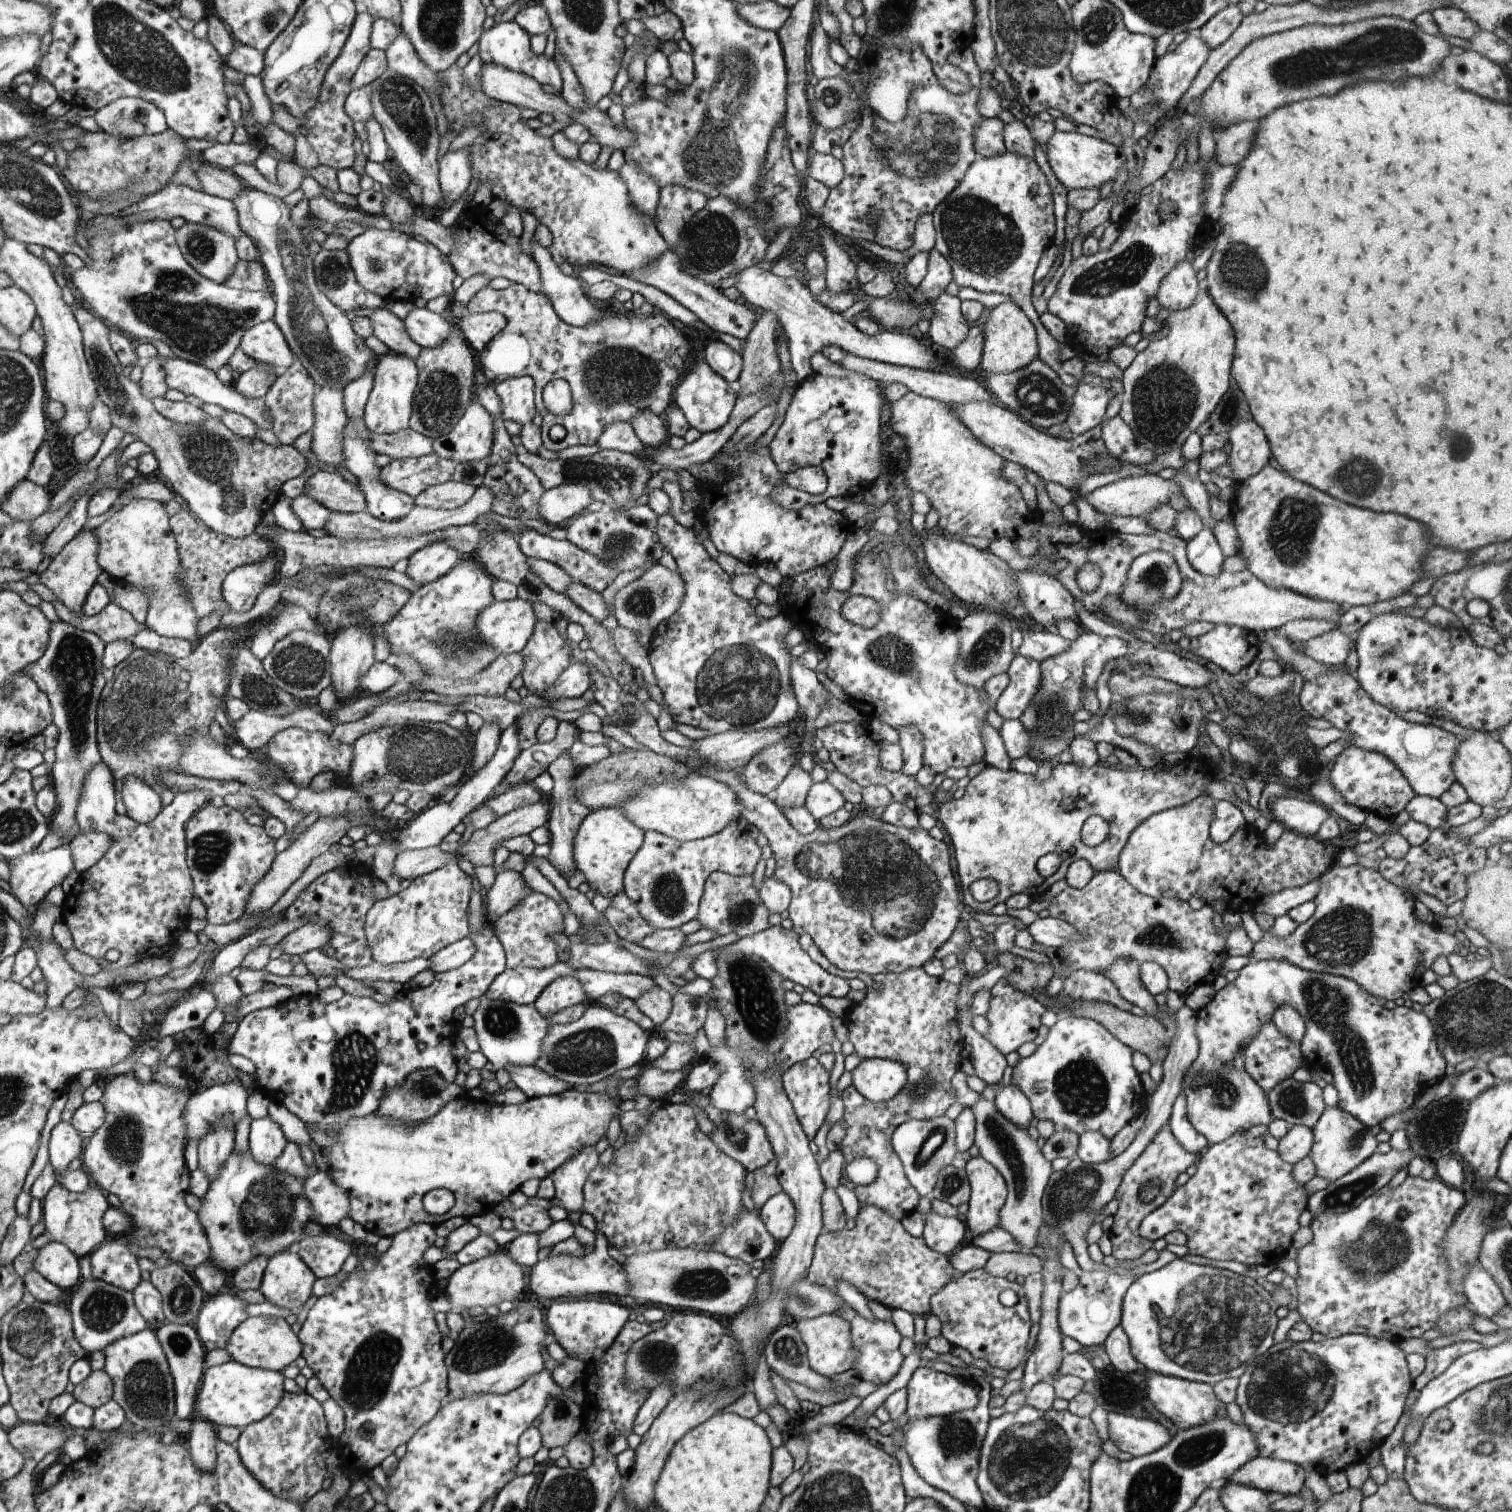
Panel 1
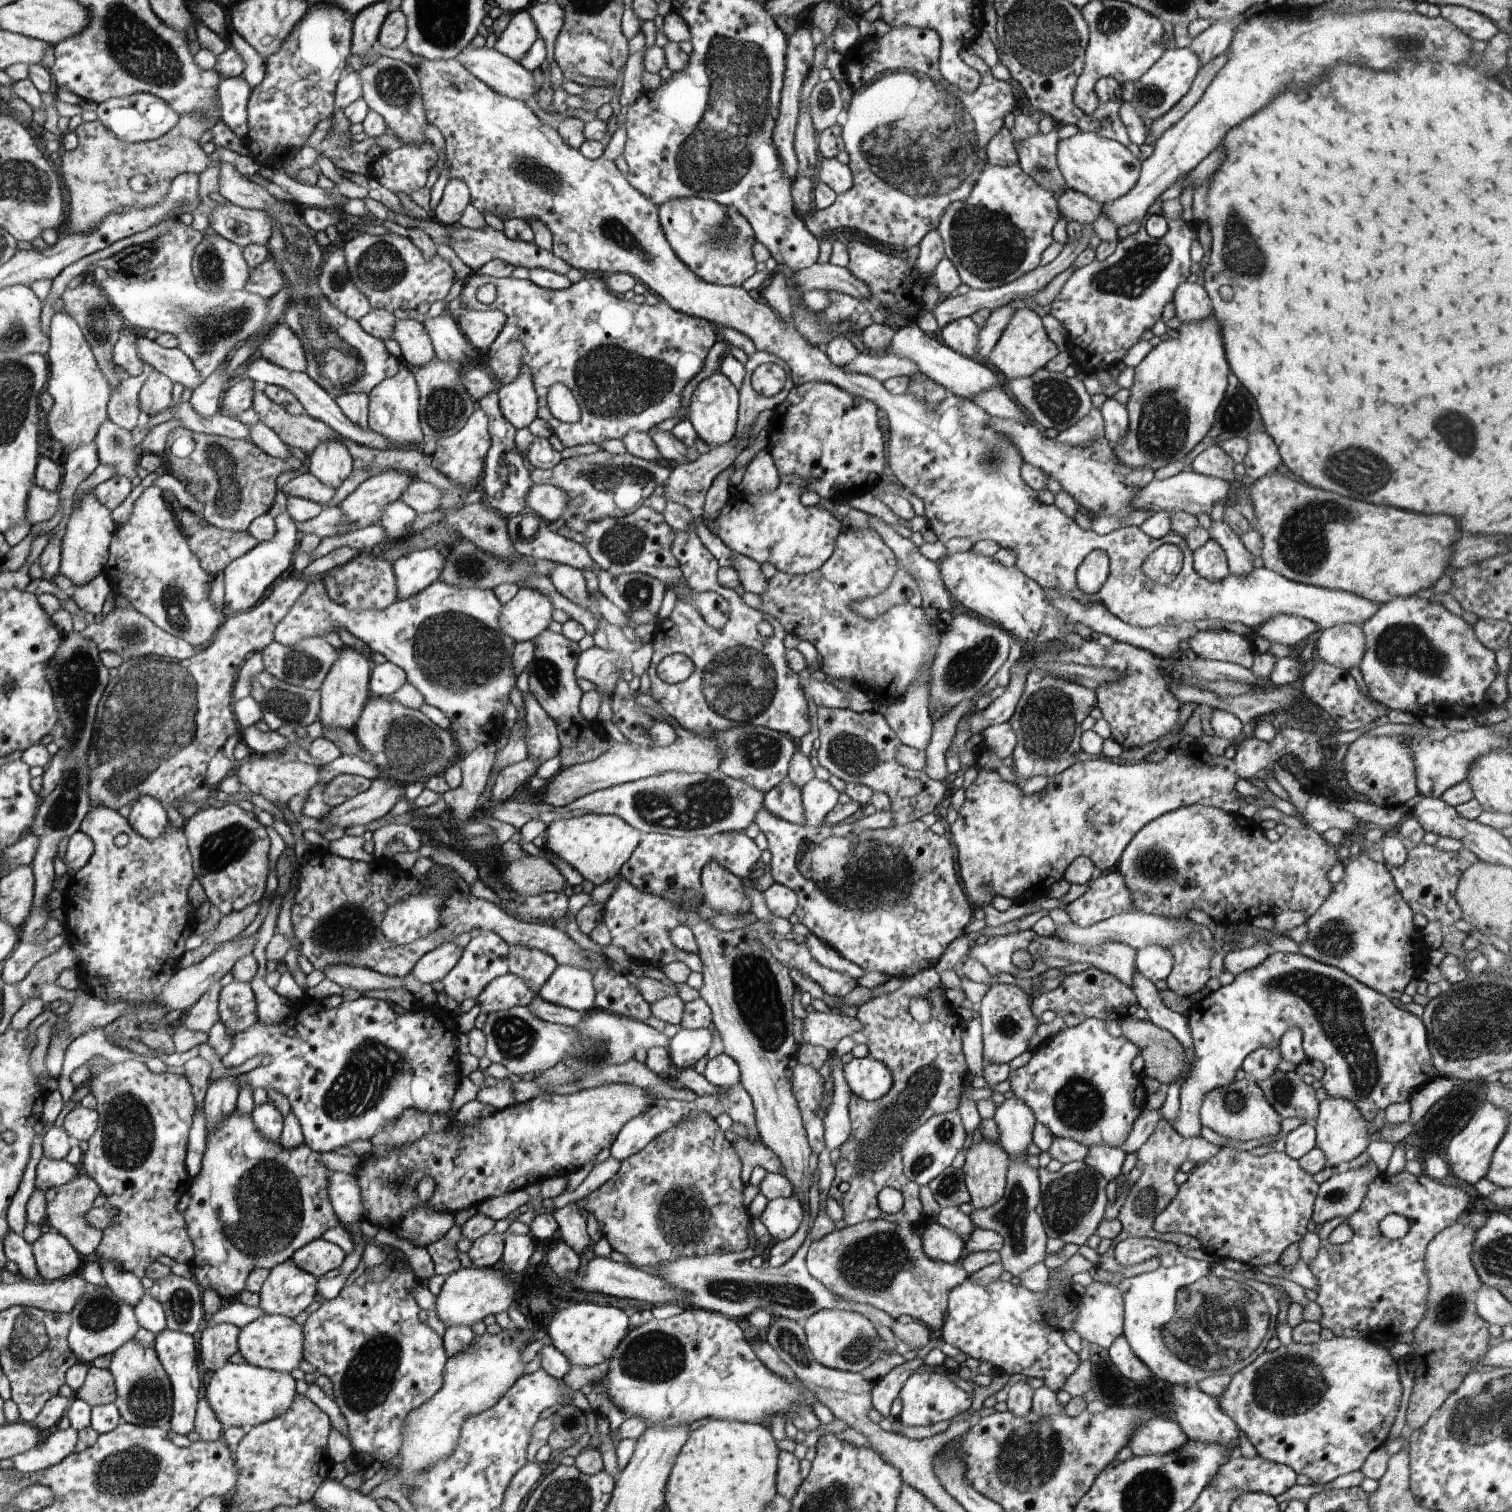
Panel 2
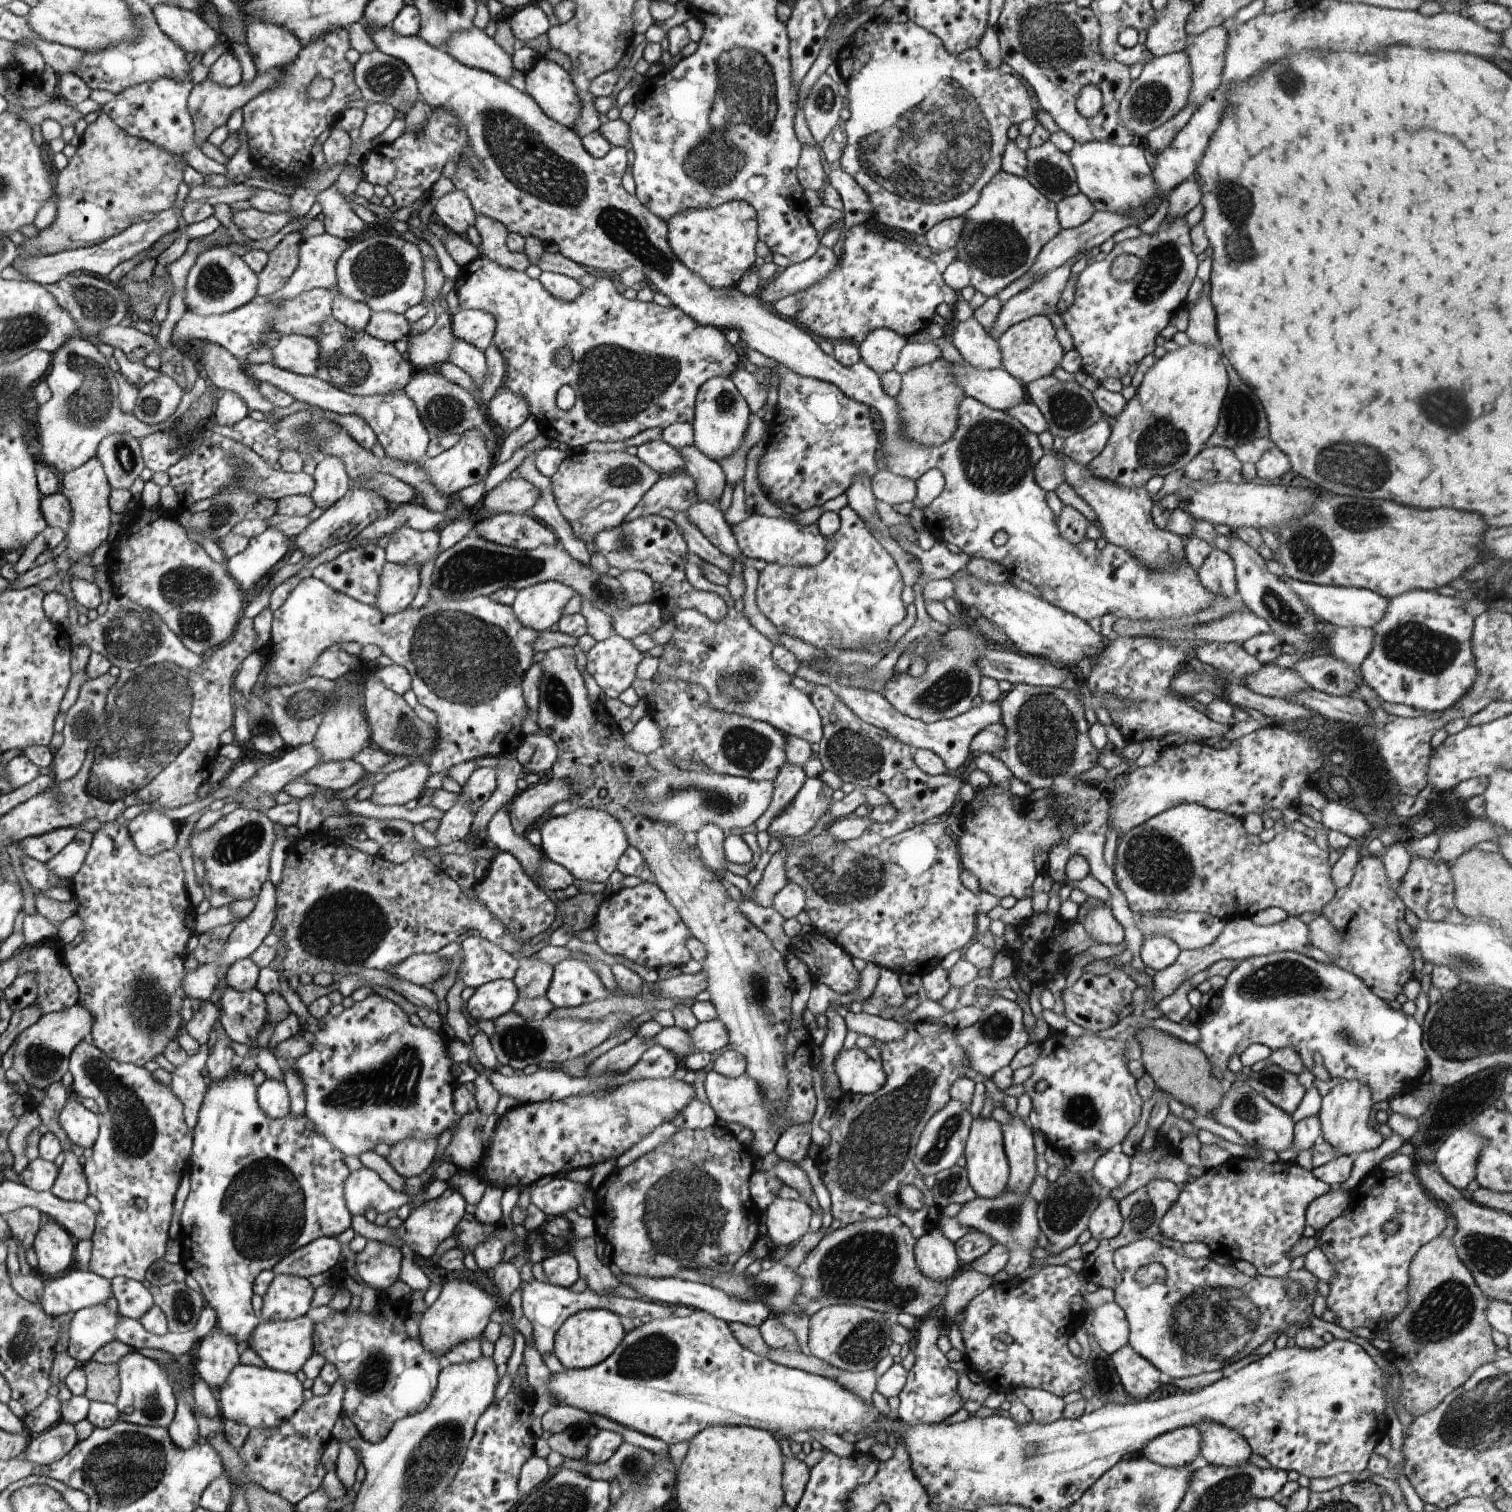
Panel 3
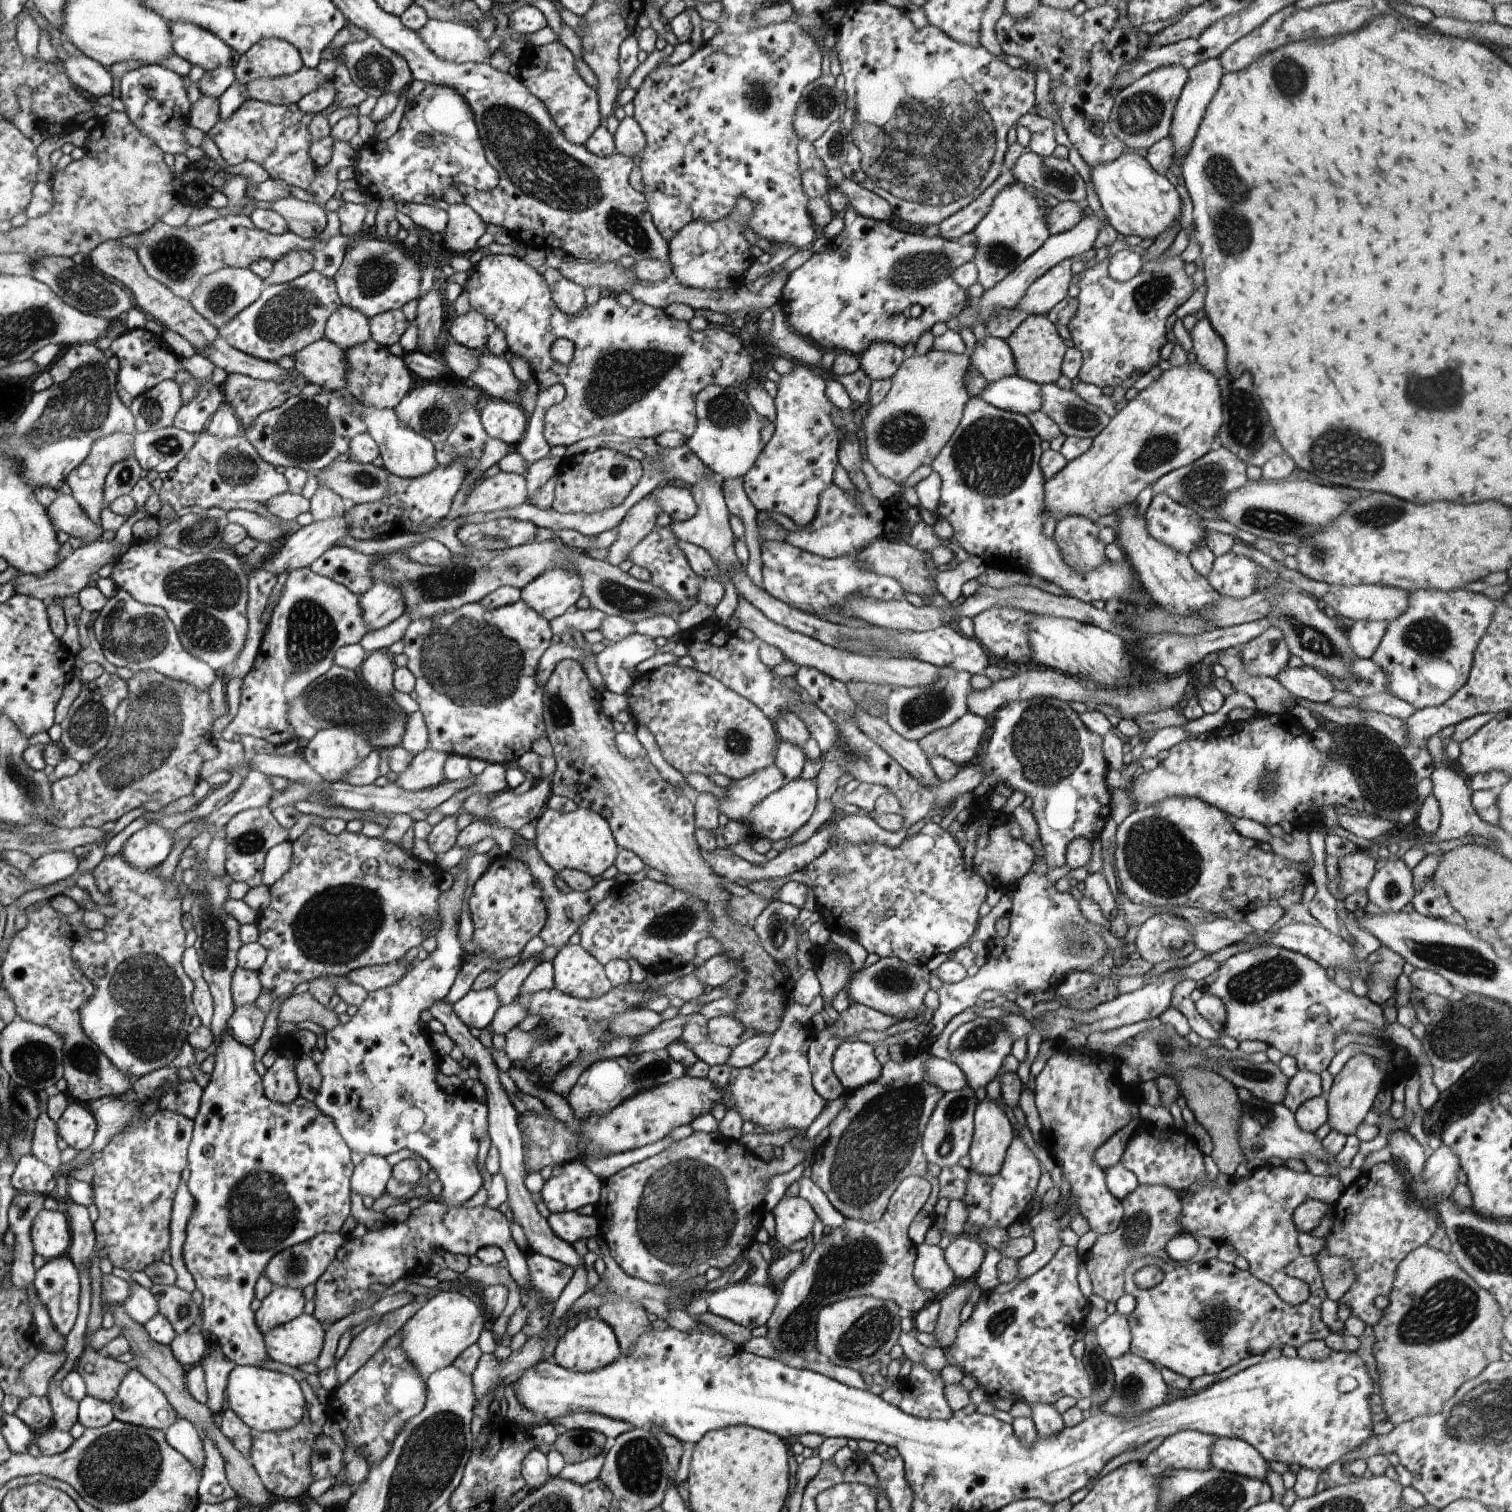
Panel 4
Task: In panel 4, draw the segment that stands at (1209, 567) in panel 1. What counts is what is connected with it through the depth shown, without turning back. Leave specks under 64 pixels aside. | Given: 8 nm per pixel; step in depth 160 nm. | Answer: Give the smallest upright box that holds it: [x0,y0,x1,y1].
[1206,551,1261,599]

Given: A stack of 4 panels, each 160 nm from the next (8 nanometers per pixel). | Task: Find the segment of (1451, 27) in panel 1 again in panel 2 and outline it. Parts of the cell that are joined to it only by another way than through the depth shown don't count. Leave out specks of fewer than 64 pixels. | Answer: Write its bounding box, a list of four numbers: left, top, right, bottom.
[1441,5,1499,42]

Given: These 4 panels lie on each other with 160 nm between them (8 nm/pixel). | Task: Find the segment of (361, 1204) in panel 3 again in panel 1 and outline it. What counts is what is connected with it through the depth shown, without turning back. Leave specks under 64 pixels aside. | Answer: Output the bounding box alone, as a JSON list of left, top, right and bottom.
[303,1170,350,1226]

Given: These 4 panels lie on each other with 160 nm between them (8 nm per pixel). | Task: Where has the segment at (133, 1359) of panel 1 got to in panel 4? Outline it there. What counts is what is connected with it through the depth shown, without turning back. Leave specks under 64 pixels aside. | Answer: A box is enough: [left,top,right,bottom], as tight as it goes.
[111,1366,176,1432]

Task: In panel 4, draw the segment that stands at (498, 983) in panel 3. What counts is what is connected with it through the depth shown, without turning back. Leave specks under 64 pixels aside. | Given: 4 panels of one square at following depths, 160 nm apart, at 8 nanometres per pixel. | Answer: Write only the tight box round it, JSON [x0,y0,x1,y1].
[452,988,500,1030]

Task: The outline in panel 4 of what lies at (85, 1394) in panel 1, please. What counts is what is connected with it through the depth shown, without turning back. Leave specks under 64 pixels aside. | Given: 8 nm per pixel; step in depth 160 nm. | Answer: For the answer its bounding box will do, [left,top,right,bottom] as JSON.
[74,1348,132,1403]

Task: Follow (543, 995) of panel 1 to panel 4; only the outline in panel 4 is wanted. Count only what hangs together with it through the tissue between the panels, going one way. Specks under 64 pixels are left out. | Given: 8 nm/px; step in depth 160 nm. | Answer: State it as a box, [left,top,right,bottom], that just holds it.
[552,945,614,997]

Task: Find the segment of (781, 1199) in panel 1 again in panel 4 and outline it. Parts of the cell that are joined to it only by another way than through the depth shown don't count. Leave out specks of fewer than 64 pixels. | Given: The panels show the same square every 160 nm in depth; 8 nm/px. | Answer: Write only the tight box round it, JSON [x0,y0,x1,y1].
[772,1195,817,1250]

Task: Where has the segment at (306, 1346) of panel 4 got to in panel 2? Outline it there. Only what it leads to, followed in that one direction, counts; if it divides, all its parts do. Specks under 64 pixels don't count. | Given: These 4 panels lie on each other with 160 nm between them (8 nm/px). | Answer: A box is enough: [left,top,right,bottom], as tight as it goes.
[238,1314,306,1373]

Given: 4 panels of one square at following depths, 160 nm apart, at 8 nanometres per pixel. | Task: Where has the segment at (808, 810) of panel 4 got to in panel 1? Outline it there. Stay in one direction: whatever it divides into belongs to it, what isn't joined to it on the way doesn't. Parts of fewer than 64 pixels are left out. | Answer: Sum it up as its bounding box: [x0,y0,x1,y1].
[805,782,844,821]

